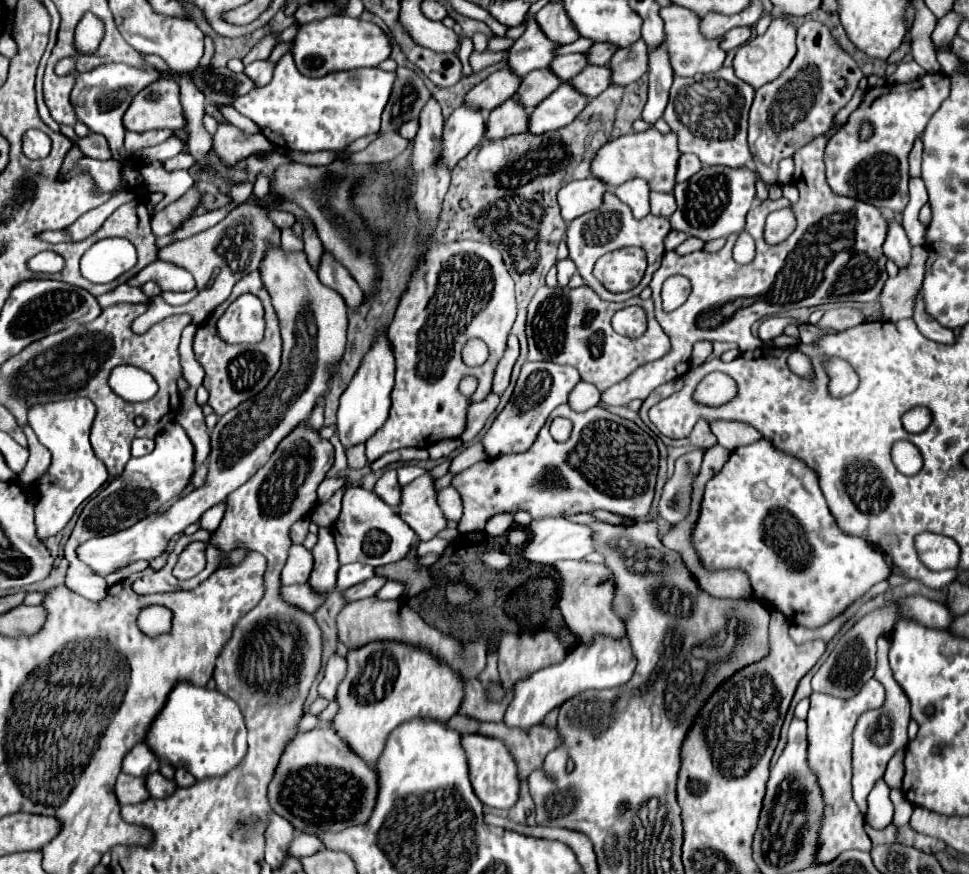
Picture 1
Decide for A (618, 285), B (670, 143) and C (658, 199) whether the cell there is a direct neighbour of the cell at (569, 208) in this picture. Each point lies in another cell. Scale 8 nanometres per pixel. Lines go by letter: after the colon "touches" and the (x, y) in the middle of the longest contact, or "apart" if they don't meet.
A: apart
B: touches (602, 181)
C: apart

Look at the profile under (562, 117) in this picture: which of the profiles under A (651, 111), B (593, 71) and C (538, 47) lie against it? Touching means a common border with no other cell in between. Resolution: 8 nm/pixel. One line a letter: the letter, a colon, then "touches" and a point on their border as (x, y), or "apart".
A: apart
B: touches (578, 90)
C: apart

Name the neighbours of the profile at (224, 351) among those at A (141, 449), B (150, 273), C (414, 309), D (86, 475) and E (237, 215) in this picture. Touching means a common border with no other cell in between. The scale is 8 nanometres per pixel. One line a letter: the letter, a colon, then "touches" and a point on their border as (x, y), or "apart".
A: apart
B: apart
C: apart
D: apart
E: touches (228, 296)

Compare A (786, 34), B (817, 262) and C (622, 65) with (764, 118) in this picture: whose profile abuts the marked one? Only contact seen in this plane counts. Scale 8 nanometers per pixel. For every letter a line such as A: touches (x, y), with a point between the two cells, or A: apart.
A: touches (786, 66)
B: touches (808, 143)
C: apart

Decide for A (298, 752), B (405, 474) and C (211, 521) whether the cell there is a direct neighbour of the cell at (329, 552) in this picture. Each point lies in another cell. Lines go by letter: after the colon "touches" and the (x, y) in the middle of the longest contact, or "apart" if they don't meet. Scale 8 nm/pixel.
A: apart
B: apart
C: apart

